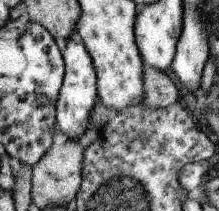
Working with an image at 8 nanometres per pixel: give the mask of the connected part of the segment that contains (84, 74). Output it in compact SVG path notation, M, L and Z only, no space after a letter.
M78 37L67 40L62 57L65 74L56 104L56 128L69 140L79 140L89 126L89 112L98 100L97 75L87 48Z

